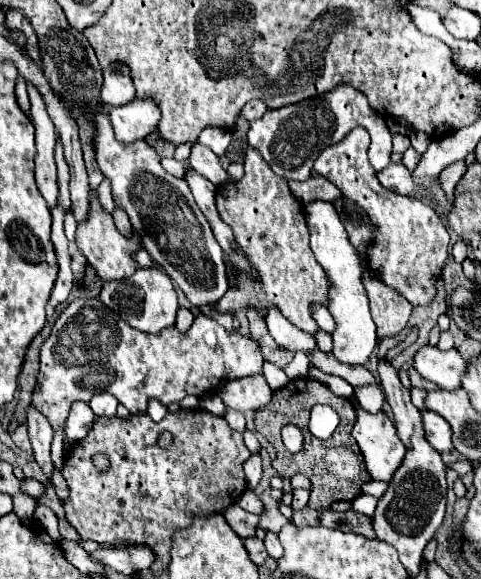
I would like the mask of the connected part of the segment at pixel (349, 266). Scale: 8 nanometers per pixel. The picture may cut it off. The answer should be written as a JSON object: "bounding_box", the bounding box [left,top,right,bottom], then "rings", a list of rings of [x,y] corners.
{"bounding_box":[304,201,376,365],"rings":[[[312,201],[304,207],[306,215],[306,223],[310,227],[310,247],[318,259],[318,263],[322,265],[322,269],[328,275],[330,281],[330,307],[328,311],[332,313],[332,317],[336,319],[336,331],[332,335],[334,341],[334,357],[344,363],[344,365],[366,365],[374,347],[376,347],[376,327],[374,321],[370,317],[370,309],[368,309],[368,297],[364,291],[364,285],[360,281],[364,269],[360,267],[360,257],[358,251],[352,247],[352,243],[348,241],[348,233],[334,209],[332,203],[326,201]]]}

